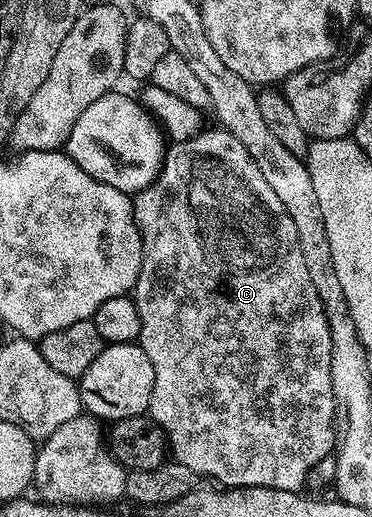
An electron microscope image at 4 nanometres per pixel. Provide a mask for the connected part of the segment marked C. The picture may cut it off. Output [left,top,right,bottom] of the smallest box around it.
[134,130,338,492]

